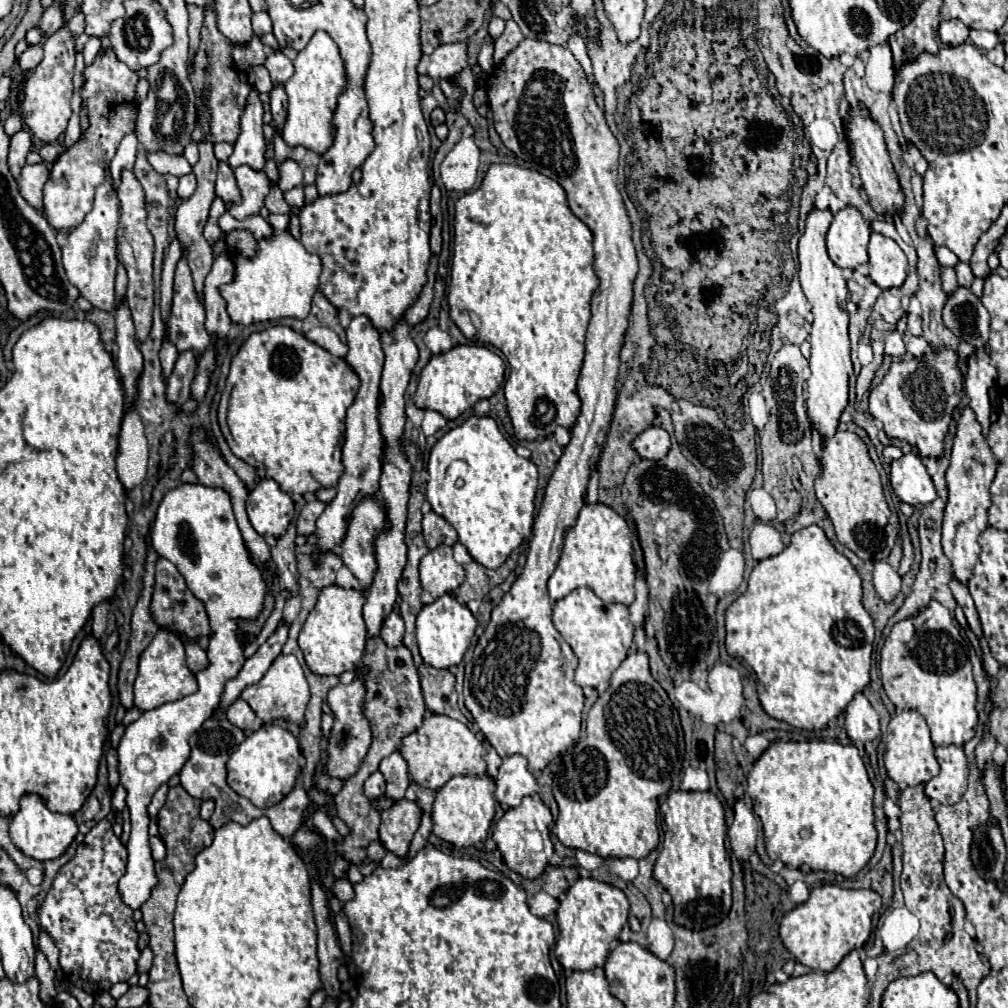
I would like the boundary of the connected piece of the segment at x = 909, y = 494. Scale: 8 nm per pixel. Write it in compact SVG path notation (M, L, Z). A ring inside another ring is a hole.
M916 453L902 455L892 461L890 483L900 501L916 507L926 505L936 499L936 487L928 475L922 459Z

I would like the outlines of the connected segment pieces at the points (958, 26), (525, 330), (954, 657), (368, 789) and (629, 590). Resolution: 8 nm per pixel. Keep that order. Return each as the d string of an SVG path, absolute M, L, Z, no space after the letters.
M950 19L950 21L942 21L940 23L940 39L942 43L952 43L952 45L960 45L968 39L968 27L964 27L964 23L960 23L960 19Z
M490 165L482 185L464 197L458 199L456 203L456 219L454 219L454 257L452 257L452 281L450 281L450 291L448 291L448 303L450 303L450 319L460 327L460 331L476 343L490 343L498 347L508 363L510 363L510 377L504 383L504 393L506 393L506 407L508 415L514 425L514 433L520 441L536 441L554 435L556 427L566 427L570 429L578 417L580 411L580 399L576 393L576 381L578 373L582 367L584 351L586 351L586 329L590 321L590 301L596 291L600 281L596 279L596 269L594 269L594 251L592 251L592 231L588 229L586 223L582 223L568 207L566 203L566 193L564 189L550 177L524 169L518 165Z
M930 601L930 605L918 613L916 617L898 621L890 635L886 637L886 643L882 647L880 655L880 671L882 671L882 685L888 695L888 699L900 710L916 710L924 715L934 745L964 745L976 735L978 725L978 711L976 711L976 683L972 672L972 665L968 661L968 655L962 647L960 629L956 627L950 611L940 605L938 601Z
M380 771L372 773L366 781L364 781L364 795L368 799L376 799L380 795L384 795L386 791L386 783L384 783L384 775L380 775Z
M604 503L584 505L576 525L568 531L568 537L564 537L558 567L548 579L548 591L550 597L558 601L578 587L590 587L606 603L630 605L634 601L634 573L632 539L624 517Z

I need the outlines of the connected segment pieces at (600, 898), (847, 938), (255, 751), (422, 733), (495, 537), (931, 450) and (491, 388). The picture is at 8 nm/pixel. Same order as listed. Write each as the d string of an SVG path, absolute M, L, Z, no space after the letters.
M592 877L578 879L566 891L566 897L560 901L560 907L556 911L560 937L556 941L554 953L562 963L562 967L574 969L574 971L602 967L610 953L610 943L618 939L628 919L628 909L630 909L630 903L618 887L612 887L610 883L604 883Z
M820 885L810 891L806 903L796 905L780 921L780 939L786 949L814 971L832 971L852 949L860 949L872 931L872 917L881 908L880 895L872 889L840 889Z
M262 725L256 733L246 737L244 743L228 759L228 785L240 795L246 797L258 809L272 807L280 803L292 789L300 771L300 745L290 735L288 729L278 725Z
M428 715L420 729L406 735L402 739L400 747L402 757L408 763L408 771L414 783L420 787L428 787L432 791L444 787L448 779L456 775L468 775L468 777L482 777L486 775L486 749L476 739L476 735L460 721L446 717L446 715Z
M468 417L462 425L438 439L428 459L430 479L426 483L426 499L432 511L442 515L458 533L458 541L486 569L498 569L508 555L532 533L534 495L538 487L538 471L530 459L518 457L514 447L504 439L492 417Z
M942 349L940 353L926 353L922 359L894 361L884 381L870 393L870 413L882 421L890 437L898 437L918 447L922 457L940 457L944 449L944 435L952 421L952 411L960 403L960 383L964 369L956 367L956 353Z
M456 345L446 353L434 355L420 373L414 403L420 409L434 409L446 419L456 419L476 401L488 399L504 381L504 361L484 345Z

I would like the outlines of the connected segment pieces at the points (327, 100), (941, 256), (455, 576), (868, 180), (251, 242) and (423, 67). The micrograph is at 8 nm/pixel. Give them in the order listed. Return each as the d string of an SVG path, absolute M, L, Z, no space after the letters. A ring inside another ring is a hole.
M316 31L308 47L294 59L294 69L294 75L286 81L288 113L282 137L288 147L300 145L314 151L316 155L324 155L324 151L332 145L332 115L336 109L336 97L346 83L344 65L334 39L324 31Z
M934 247L934 251L936 251L936 257L938 257L940 265L954 267L958 263L958 257L952 251L948 251L948 247Z
M440 545L420 561L422 589L432 597L440 597L458 589L464 581L464 569L452 557L452 547Z
M852 109L850 119L852 121L848 125L848 137L854 143L854 159L856 159L860 177L862 177L862 187L866 189L866 193L870 197L870 205L874 207L874 211L878 215L894 217L894 215L900 213L900 207L904 207L904 193L902 193L898 175L894 171L894 165L888 157L886 143L884 143L884 137L882 137L882 129L868 117L866 109L862 109L862 111Z
M232 231L226 235L226 243L228 247L238 247L238 251L244 257L252 257L256 253L256 239L252 237L252 233L248 231Z
M468 41L440 45L432 55L422 55L418 65L420 75L432 79L454 79L468 67Z

